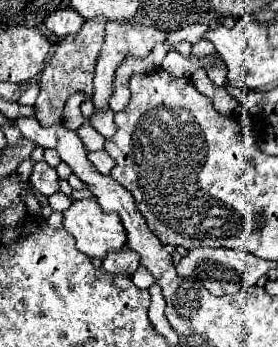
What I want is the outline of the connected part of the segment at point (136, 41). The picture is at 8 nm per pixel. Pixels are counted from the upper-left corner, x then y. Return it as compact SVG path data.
M108 22L106 24L106 36L104 36L104 46L102 46L102 54L98 58L96 64L96 76L94 76L94 108L104 112L108 110L108 100L112 96L114 90L114 78L116 78L116 70L122 66L122 62L126 58L142 58L146 56L158 42L166 40L166 32L156 30L156 28L146 28L142 24L130 24L130 22Z

